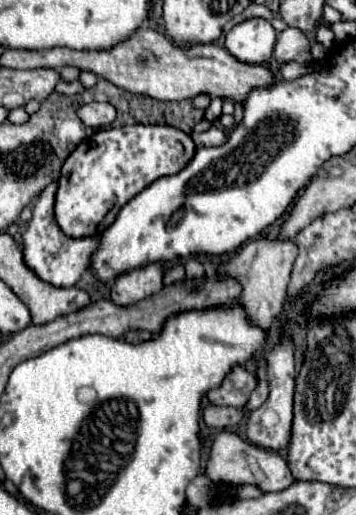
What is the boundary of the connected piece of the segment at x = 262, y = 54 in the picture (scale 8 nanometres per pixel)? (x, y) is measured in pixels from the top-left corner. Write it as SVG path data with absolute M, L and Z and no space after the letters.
M251 18L233 26L225 36L225 50L245 64L263 64L271 58L275 28L263 18Z

